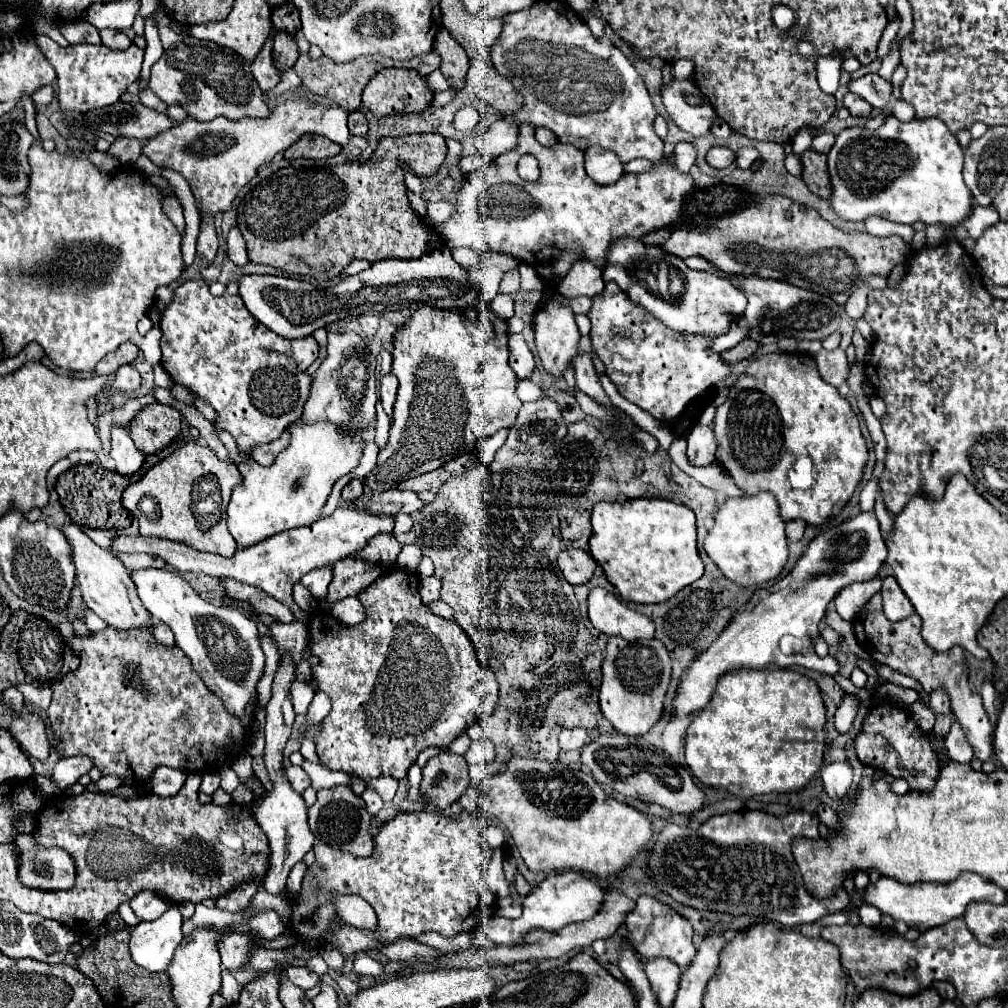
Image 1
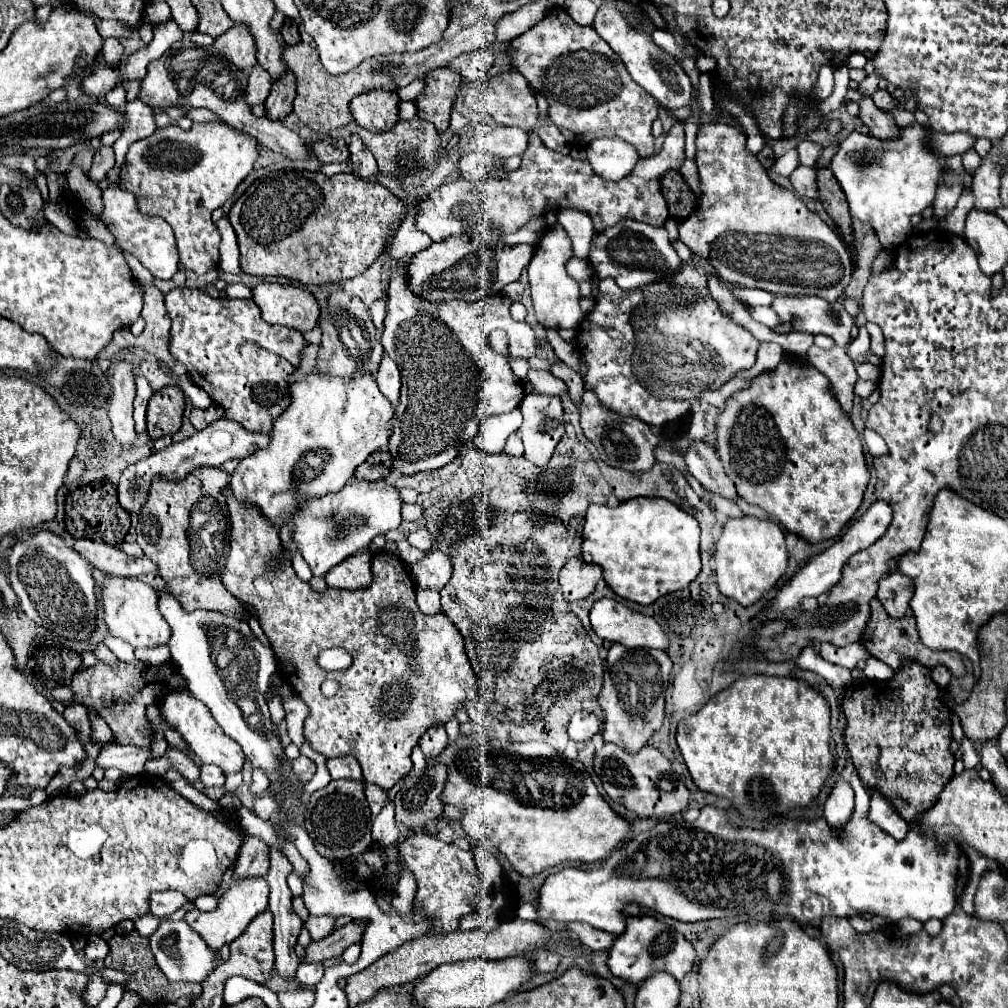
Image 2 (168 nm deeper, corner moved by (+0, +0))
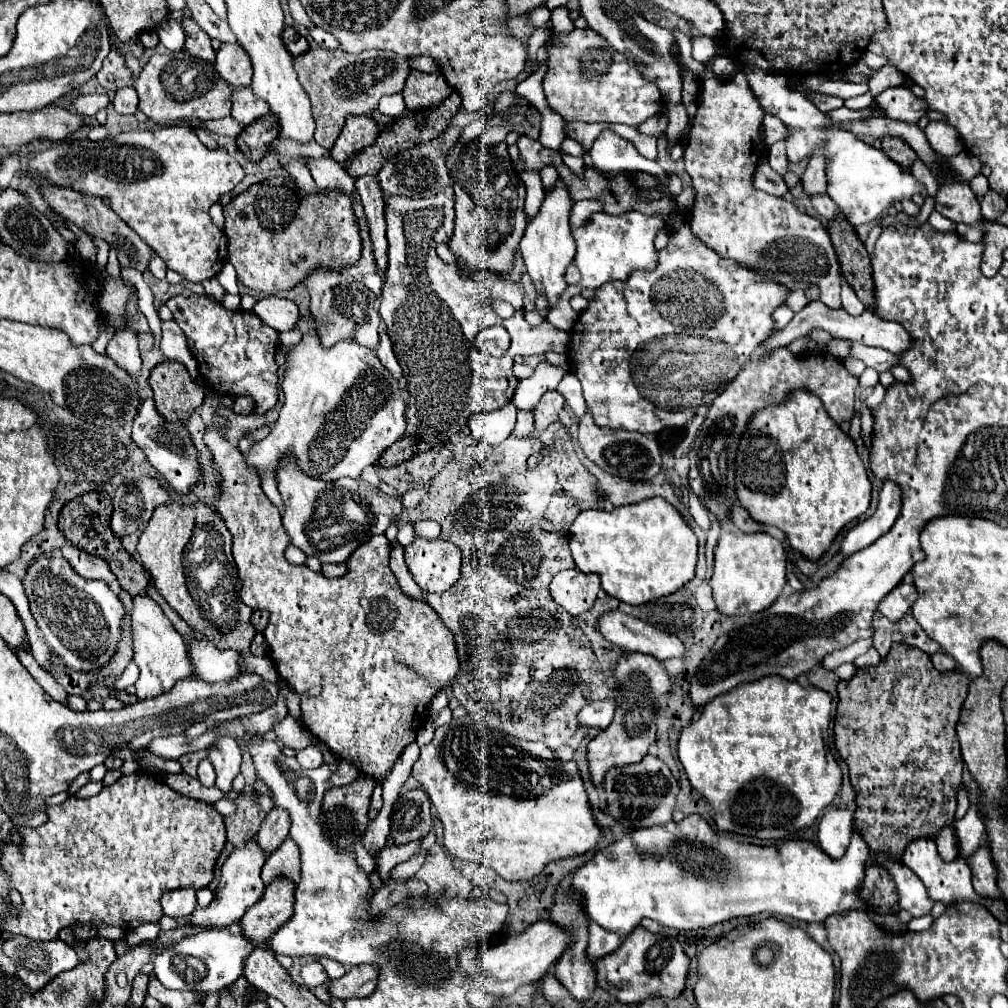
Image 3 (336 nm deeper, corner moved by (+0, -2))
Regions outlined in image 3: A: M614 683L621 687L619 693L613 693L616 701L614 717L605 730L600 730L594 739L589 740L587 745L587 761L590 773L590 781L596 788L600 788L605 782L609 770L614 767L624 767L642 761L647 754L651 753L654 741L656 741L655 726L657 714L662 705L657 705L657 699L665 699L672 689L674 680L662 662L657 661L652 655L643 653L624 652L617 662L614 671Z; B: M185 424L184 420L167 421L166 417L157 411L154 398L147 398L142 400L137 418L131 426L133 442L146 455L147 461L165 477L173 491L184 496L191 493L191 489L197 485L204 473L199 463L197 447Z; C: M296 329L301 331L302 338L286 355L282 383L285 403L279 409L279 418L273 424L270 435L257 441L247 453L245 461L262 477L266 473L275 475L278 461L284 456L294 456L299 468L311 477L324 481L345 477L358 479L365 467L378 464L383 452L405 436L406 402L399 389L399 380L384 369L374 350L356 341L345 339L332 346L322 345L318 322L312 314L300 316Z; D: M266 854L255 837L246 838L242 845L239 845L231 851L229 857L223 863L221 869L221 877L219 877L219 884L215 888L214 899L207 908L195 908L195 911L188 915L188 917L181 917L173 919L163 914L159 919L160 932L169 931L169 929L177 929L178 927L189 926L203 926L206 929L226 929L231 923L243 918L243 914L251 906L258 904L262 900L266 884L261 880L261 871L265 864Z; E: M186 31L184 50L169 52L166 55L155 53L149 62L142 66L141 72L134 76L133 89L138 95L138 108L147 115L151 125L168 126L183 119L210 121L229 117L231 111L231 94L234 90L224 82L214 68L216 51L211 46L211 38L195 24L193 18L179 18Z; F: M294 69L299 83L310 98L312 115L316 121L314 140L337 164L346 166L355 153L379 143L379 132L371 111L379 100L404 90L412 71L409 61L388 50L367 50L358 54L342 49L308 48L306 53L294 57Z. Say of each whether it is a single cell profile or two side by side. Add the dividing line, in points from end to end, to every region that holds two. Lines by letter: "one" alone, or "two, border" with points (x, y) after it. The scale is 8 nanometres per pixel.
A: one
B: one
C: one
D: one
E: two, border (184, 50), (199, 59), (213, 64)
F: two, border (370, 114), (350, 115), (340, 128), (329, 152)

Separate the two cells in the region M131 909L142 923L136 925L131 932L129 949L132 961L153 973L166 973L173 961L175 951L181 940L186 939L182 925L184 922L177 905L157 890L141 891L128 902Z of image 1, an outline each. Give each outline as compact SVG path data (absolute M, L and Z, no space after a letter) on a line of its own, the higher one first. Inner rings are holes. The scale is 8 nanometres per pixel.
M145 890L135 895L135 898L131 899L128 904L142 922L159 919L165 911L173 906L174 902L170 902L165 894L160 893L160 891Z
M173 904L159 919L142 921L133 928L129 949L132 961L139 967L144 967L153 973L166 973L169 970L175 951L178 950L178 945L181 944L181 940L186 939L184 931L182 931L184 919L177 908L177 905Z

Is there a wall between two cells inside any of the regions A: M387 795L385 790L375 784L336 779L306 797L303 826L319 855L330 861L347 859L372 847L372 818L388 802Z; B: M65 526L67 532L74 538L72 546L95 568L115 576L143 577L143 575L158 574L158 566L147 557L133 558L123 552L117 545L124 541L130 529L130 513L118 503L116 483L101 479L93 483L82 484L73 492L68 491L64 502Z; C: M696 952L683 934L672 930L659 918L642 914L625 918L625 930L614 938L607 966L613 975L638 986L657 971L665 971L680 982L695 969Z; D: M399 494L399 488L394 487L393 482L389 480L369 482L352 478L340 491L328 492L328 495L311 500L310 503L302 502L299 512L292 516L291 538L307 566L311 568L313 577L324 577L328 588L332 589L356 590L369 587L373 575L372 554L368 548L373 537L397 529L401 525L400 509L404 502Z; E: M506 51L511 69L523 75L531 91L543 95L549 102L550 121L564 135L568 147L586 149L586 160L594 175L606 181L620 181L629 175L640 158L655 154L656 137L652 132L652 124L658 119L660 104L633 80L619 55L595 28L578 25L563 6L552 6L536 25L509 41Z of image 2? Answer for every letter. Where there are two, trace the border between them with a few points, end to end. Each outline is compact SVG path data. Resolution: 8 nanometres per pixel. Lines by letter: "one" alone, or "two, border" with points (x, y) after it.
A: two, border (364, 783), (363, 791), (370, 813), (373, 816)
B: two, border (74, 538), (90, 538), (116, 545)
C: one
D: two, border (367, 550), (357, 551), (347, 556), (336, 564), (324, 578)
E: two, border (586, 148), (595, 138), (616, 137), (628, 142), (640, 157)

